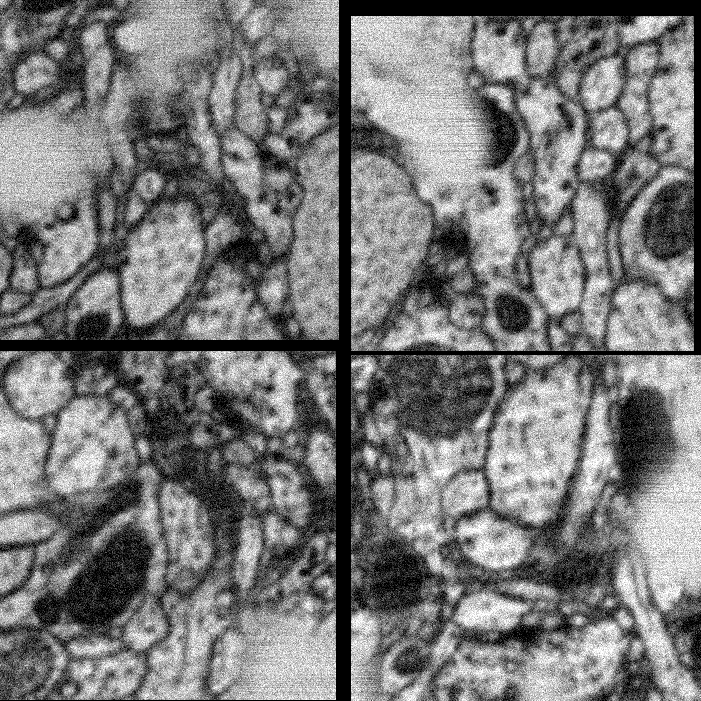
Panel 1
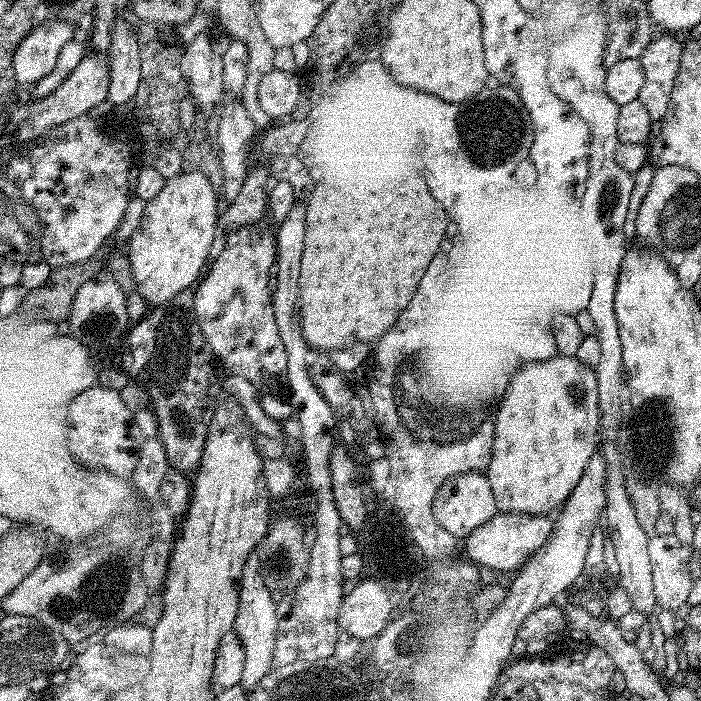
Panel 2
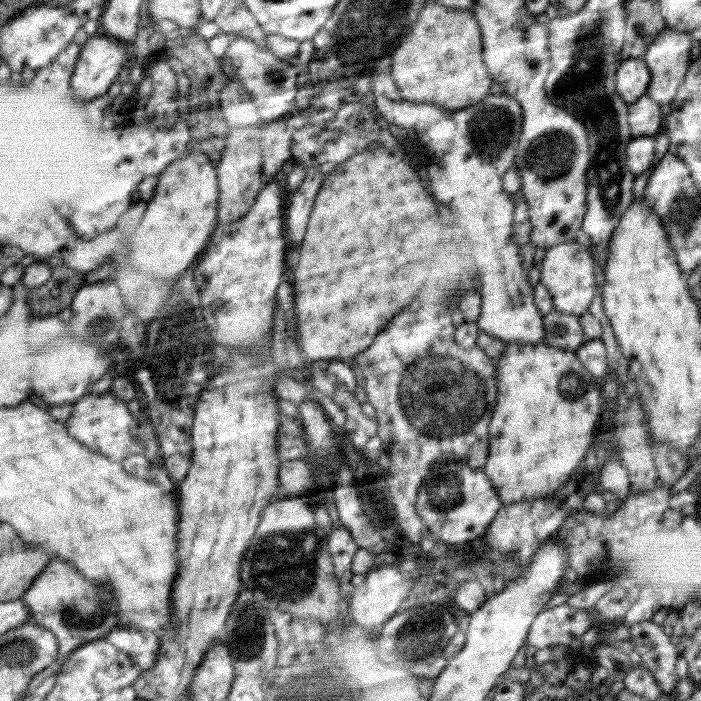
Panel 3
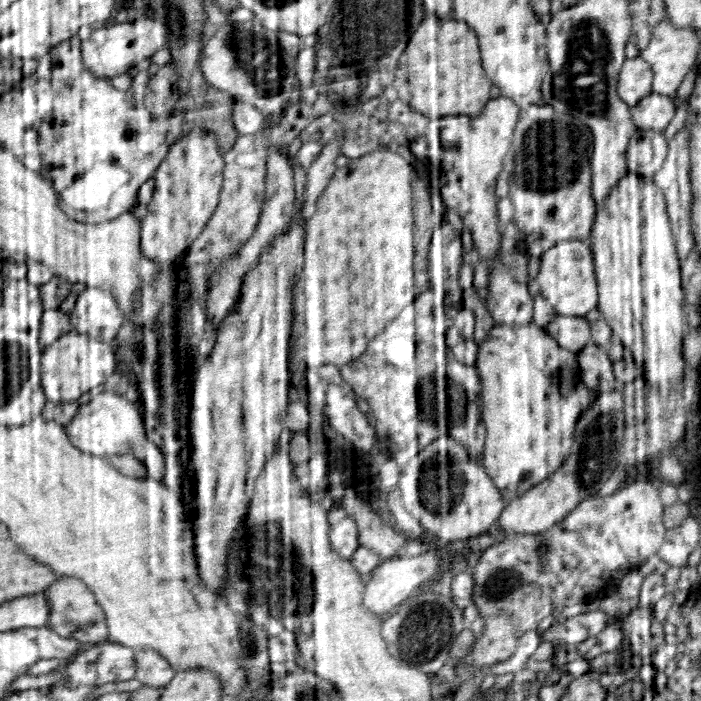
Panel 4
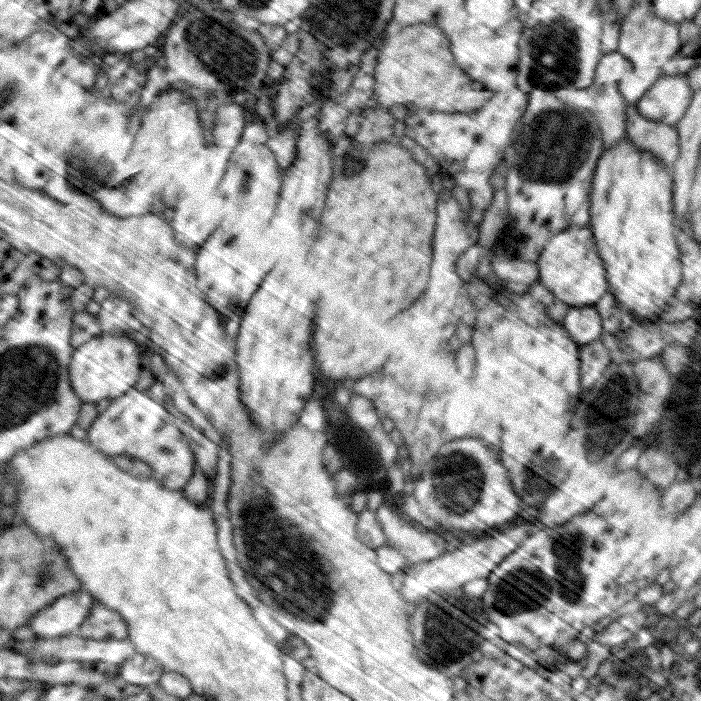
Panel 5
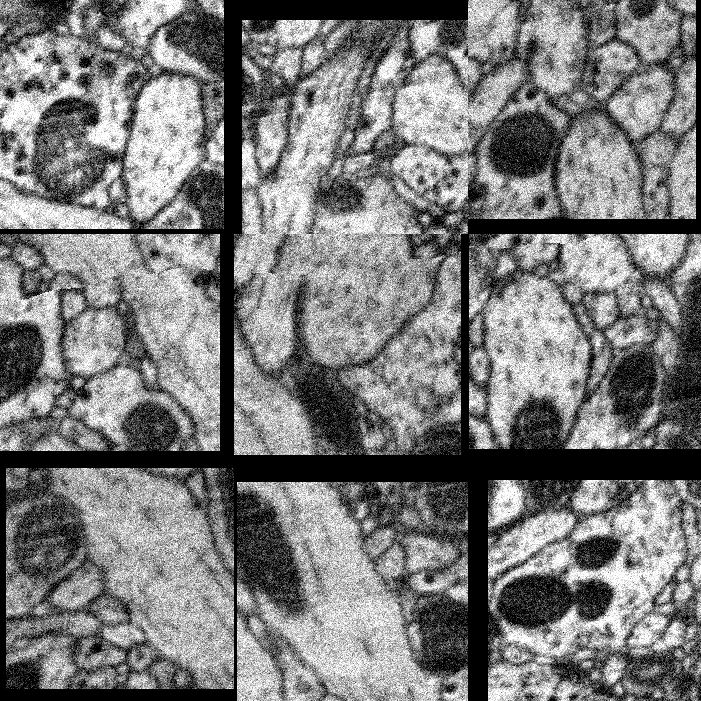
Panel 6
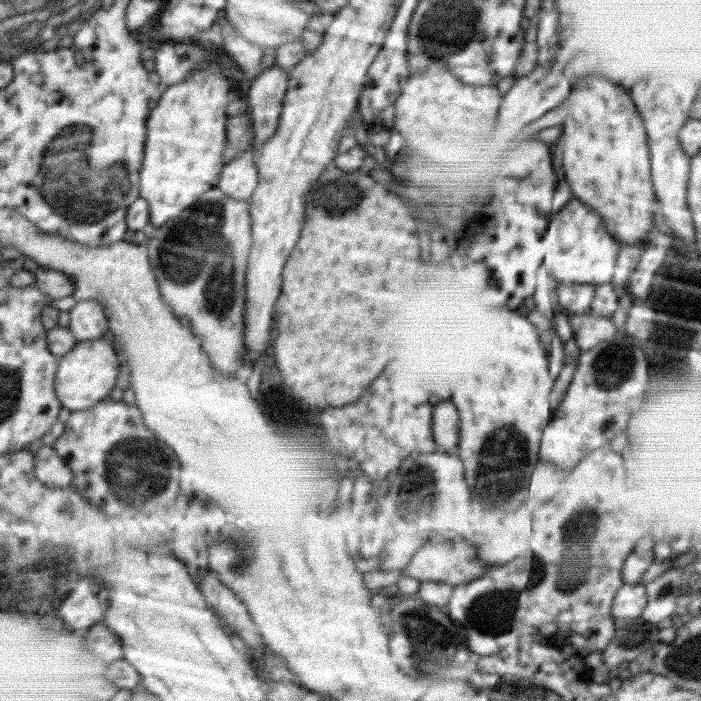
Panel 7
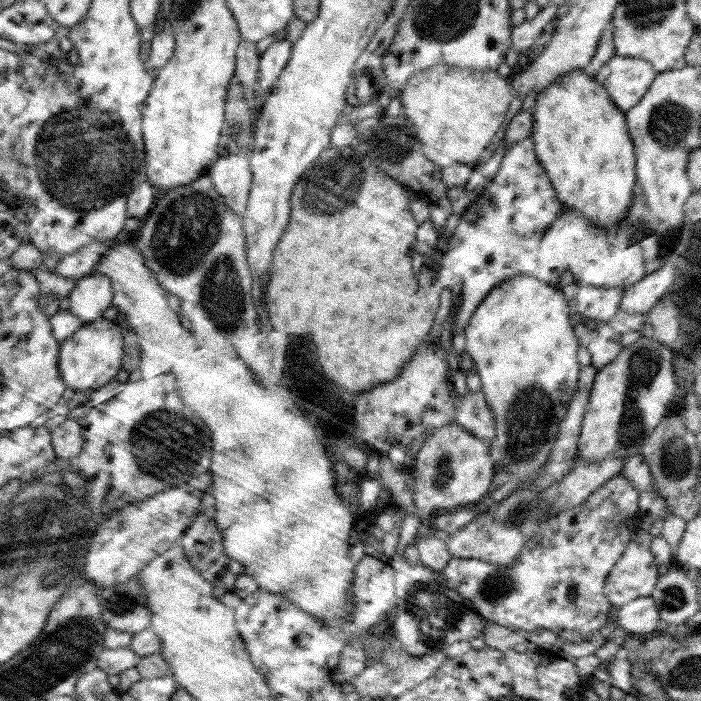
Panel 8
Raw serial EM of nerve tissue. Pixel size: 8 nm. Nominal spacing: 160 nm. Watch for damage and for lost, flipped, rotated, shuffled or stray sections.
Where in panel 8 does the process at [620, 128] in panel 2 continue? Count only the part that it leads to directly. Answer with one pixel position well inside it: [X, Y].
[665, 127]

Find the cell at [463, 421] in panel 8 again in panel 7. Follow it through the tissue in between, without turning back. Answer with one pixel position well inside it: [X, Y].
[446, 427]

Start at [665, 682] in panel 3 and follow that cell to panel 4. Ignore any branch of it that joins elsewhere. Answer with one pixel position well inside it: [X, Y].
[643, 633]

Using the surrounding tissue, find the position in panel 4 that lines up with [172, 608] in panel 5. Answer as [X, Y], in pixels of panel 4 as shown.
[149, 604]

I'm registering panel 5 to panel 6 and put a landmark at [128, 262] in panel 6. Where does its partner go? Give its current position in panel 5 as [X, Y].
[183, 281]

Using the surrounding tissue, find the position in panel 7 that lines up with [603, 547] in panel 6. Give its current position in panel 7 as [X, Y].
[579, 516]

